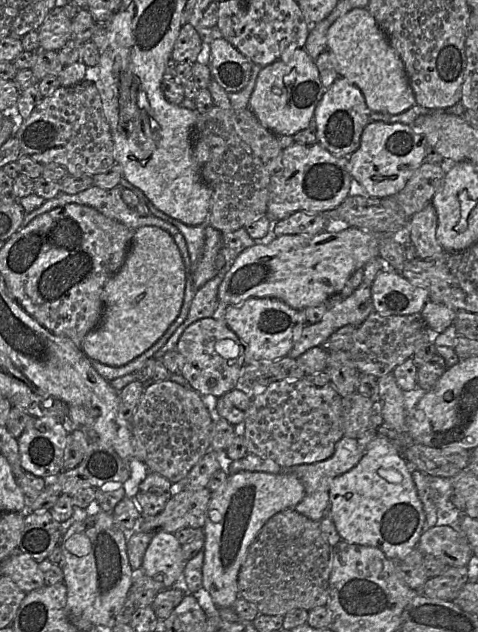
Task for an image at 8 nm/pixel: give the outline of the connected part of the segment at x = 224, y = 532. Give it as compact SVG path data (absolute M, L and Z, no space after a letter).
M238 471L229 474L223 486L213 492L207 506L204 532L204 562L202 566L202 585L219 608L232 607L239 597L238 575L251 544L264 524L275 514L294 508L305 496L305 488L300 479L291 472L266 473Z

